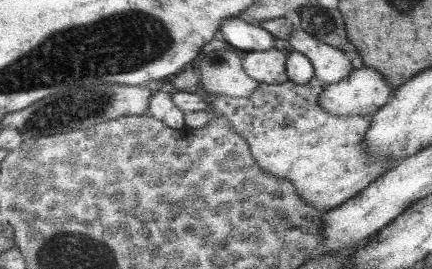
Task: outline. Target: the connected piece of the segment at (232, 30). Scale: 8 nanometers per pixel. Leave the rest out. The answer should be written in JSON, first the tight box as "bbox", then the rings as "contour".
{"bbox":[218,18,275,52],"contour":[[[227,18],[219,26],[218,36],[222,37],[227,47],[251,52],[274,48],[275,38],[258,24],[249,24],[239,18]]]}

